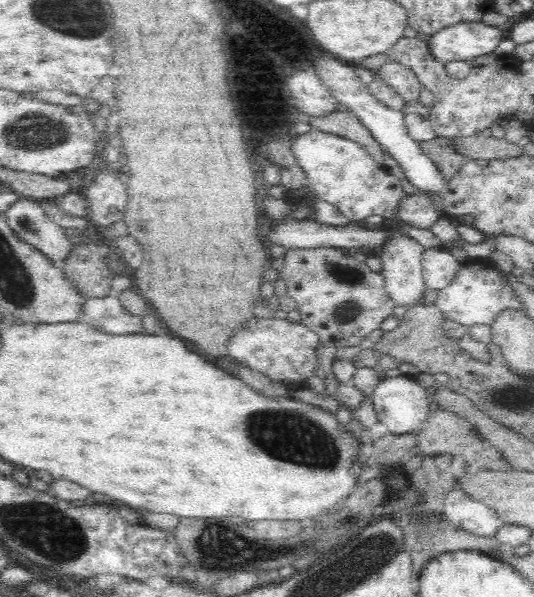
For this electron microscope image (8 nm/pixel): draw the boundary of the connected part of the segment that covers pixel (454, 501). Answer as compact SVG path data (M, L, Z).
M454 487L445 498L444 516L454 528L477 536L494 537L500 521L485 503L471 499L460 487Z

